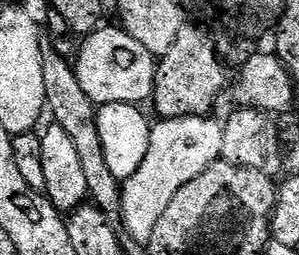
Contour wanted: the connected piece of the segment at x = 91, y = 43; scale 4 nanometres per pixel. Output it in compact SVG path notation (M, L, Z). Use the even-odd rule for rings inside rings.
M101 27L95 33L87 34L83 38L80 58L75 58L74 61L82 91L86 91L86 95L90 95L98 107L110 103L136 105L147 102L151 98L156 78L157 58L122 27L115 28Z

